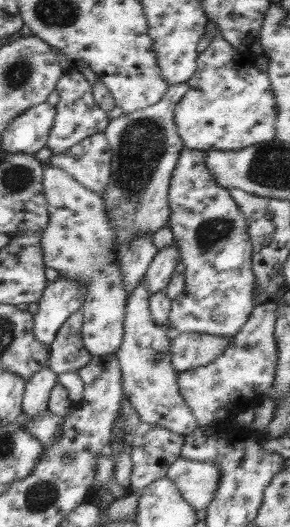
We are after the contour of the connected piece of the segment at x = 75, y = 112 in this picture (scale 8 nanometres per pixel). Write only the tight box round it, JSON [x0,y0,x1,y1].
[45,69,111,154]

